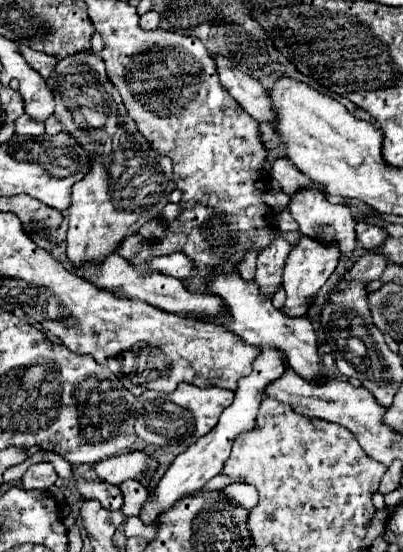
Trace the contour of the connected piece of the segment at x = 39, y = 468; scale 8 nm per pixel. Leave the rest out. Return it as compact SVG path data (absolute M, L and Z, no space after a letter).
M38 462L26 470L26 474L22 478L22 486L26 490L36 490L36 488L46 490L56 482L56 478L58 478L56 470L50 462Z

